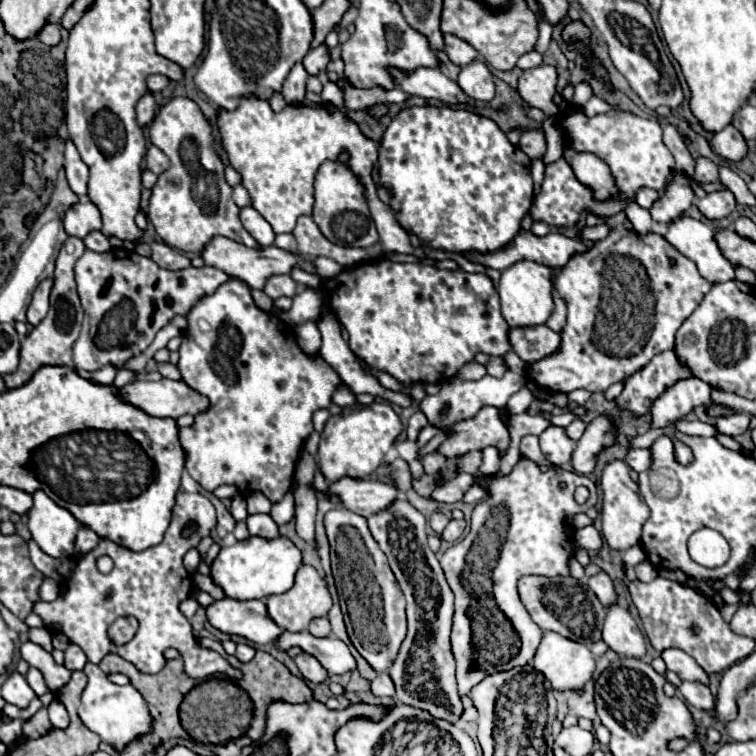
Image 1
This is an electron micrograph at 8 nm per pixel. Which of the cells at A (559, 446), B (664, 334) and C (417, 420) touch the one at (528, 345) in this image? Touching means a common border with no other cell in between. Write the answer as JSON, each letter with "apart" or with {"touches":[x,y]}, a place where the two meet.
{"A":"apart","B":{"touches":[548,354]},"C":"apart"}

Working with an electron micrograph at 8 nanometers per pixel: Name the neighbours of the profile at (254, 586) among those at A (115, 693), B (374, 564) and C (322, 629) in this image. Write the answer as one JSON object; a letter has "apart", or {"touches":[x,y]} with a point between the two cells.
{"A":"apart","B":"apart","C":"apart"}

